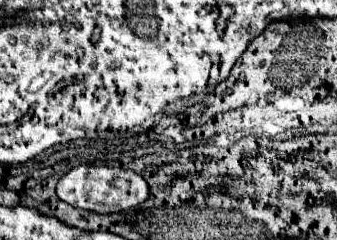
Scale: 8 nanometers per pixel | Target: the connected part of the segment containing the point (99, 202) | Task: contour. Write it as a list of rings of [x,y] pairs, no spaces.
[[[80,165],[68,171],[56,185],[56,195],[80,209],[90,209],[96,213],[116,213],[116,211],[130,211],[136,209],[140,203],[148,199],[148,183],[136,173],[128,169],[116,167],[94,167],[94,165]]]

